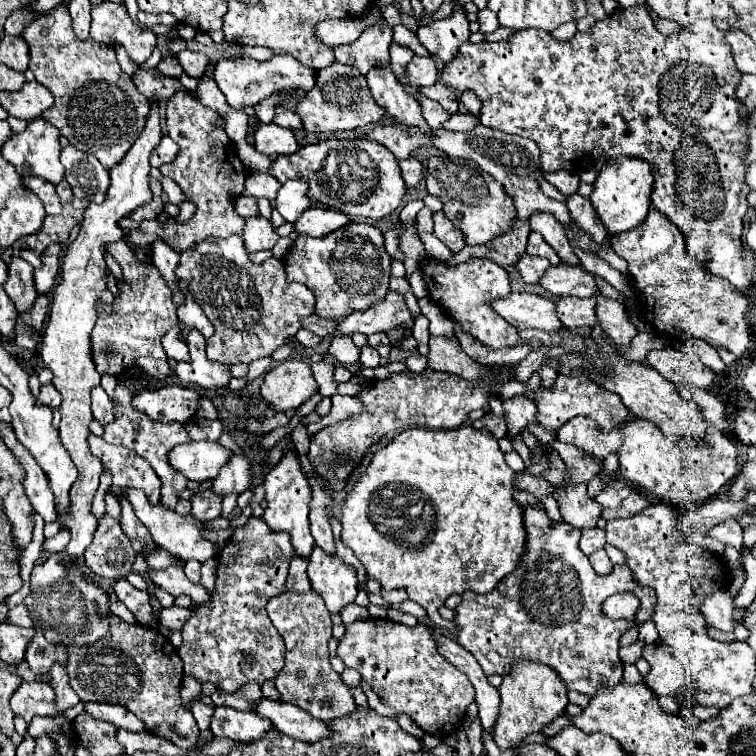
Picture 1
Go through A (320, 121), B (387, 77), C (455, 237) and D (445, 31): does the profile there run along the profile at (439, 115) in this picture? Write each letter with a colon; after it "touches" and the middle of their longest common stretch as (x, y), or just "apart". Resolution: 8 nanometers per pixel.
A: apart
B: touches (423, 116)
C: apart
D: apart

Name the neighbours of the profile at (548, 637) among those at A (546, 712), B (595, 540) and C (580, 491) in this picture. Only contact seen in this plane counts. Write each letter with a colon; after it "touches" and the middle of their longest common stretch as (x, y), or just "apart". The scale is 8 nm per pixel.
A: touches (542, 664)
B: touches (579, 546)
C: touches (572, 525)

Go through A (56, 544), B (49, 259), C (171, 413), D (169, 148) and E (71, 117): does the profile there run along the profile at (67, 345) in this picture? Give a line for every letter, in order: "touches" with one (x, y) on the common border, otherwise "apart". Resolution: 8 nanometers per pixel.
A: touches (68, 539)
B: touches (59, 271)
C: apart
D: touches (153, 150)
E: touches (135, 140)

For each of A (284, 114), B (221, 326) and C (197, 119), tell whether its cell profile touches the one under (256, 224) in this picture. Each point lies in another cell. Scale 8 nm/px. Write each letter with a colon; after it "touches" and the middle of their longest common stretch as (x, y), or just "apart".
A: apart
B: touches (244, 244)
C: touches (243, 226)

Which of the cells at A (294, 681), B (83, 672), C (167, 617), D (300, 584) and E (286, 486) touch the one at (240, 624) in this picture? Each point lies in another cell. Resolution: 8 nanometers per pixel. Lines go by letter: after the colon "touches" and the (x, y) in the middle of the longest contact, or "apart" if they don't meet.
A: touches (278, 633)
B: touches (181, 661)
C: touches (188, 619)
D: touches (287, 571)
E: touches (280, 530)

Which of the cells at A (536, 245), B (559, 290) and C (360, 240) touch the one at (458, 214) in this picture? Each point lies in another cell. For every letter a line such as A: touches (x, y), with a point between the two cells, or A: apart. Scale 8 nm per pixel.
A: apart
B: apart
C: apart

